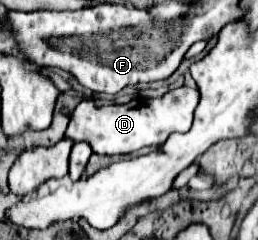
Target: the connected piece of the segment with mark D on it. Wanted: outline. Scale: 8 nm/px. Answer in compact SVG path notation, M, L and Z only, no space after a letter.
M186 86L168 90L162 98L134 98L128 104L94 106L92 100L84 100L70 114L66 138L86 140L98 154L132 154L144 146L164 144L172 132L188 132L196 102L194 92Z

